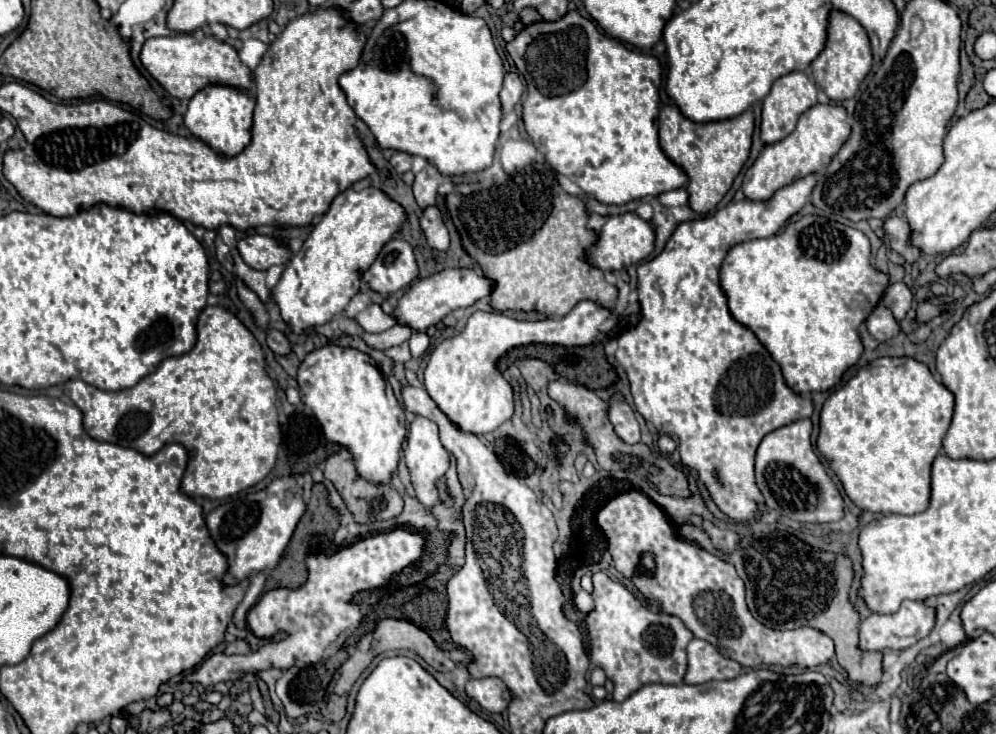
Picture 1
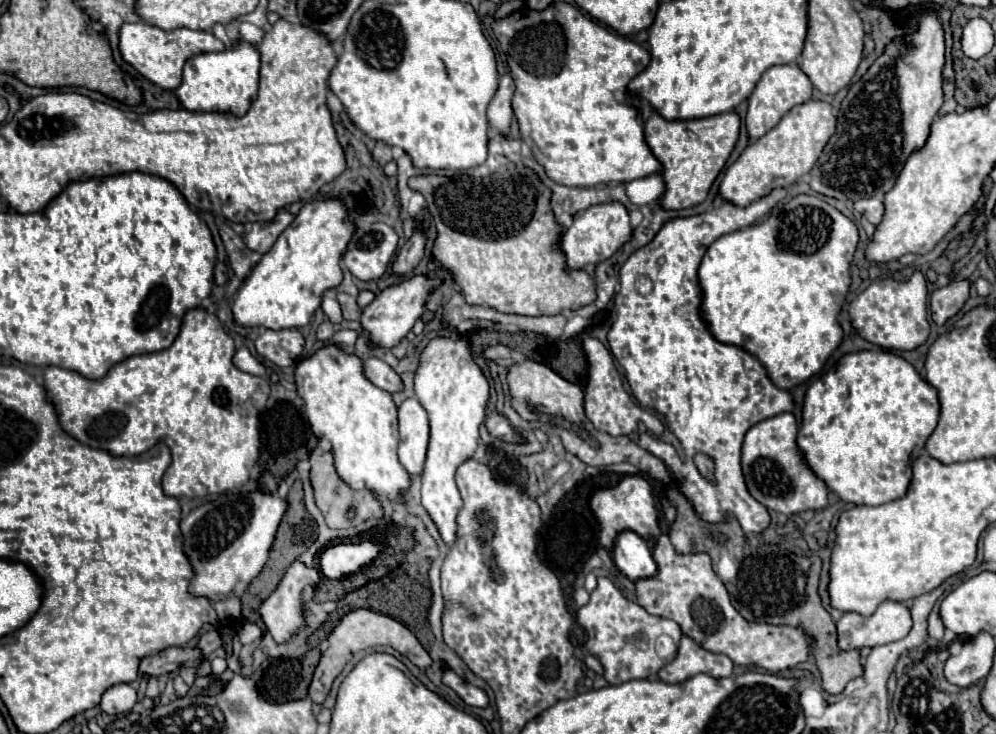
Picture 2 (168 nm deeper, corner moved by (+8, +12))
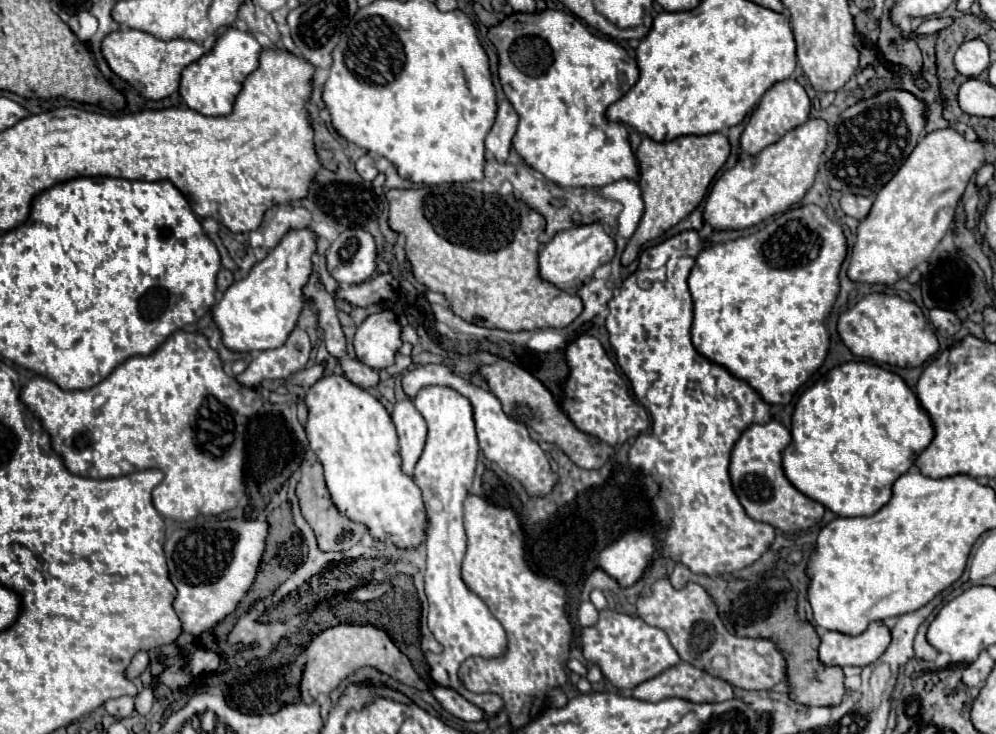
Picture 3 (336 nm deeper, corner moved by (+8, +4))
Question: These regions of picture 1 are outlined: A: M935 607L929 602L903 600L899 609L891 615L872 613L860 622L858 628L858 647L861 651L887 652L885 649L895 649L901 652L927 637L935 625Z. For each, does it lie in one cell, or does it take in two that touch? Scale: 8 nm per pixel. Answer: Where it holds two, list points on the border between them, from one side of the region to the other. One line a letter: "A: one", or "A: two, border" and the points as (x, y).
A: one

